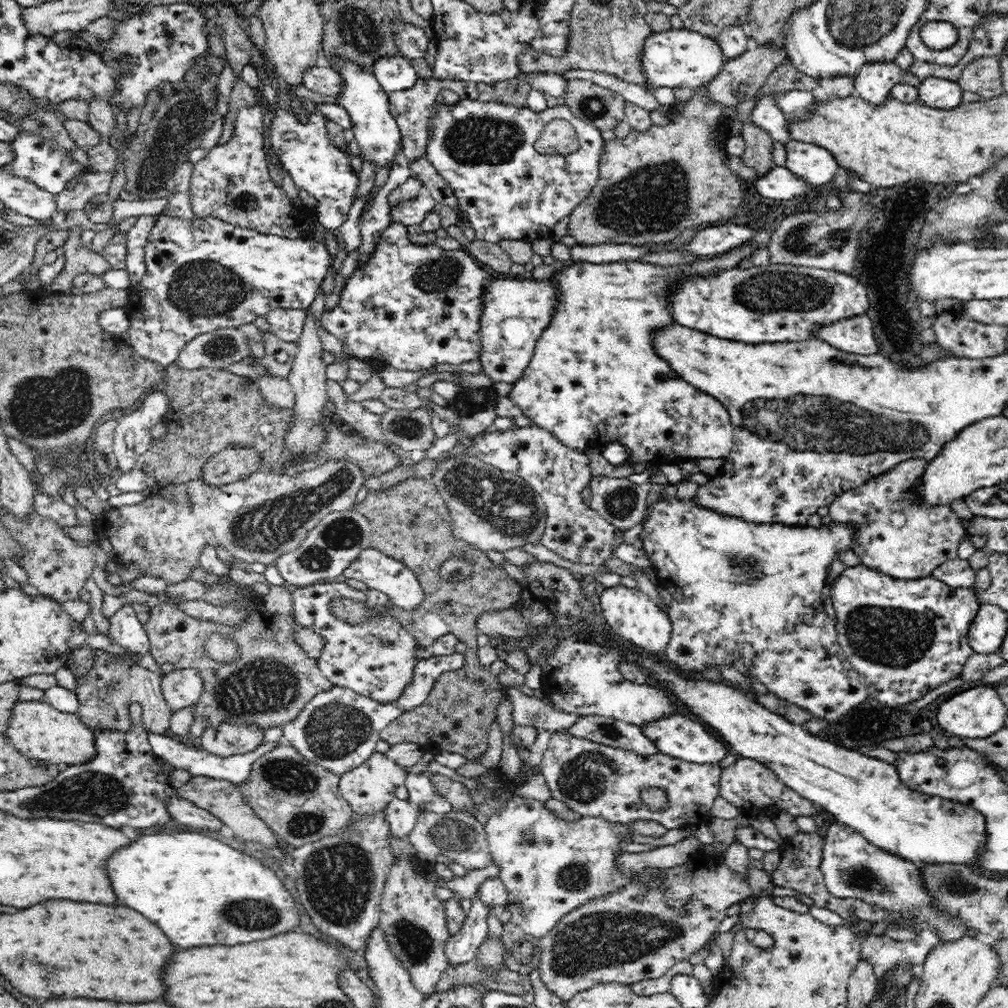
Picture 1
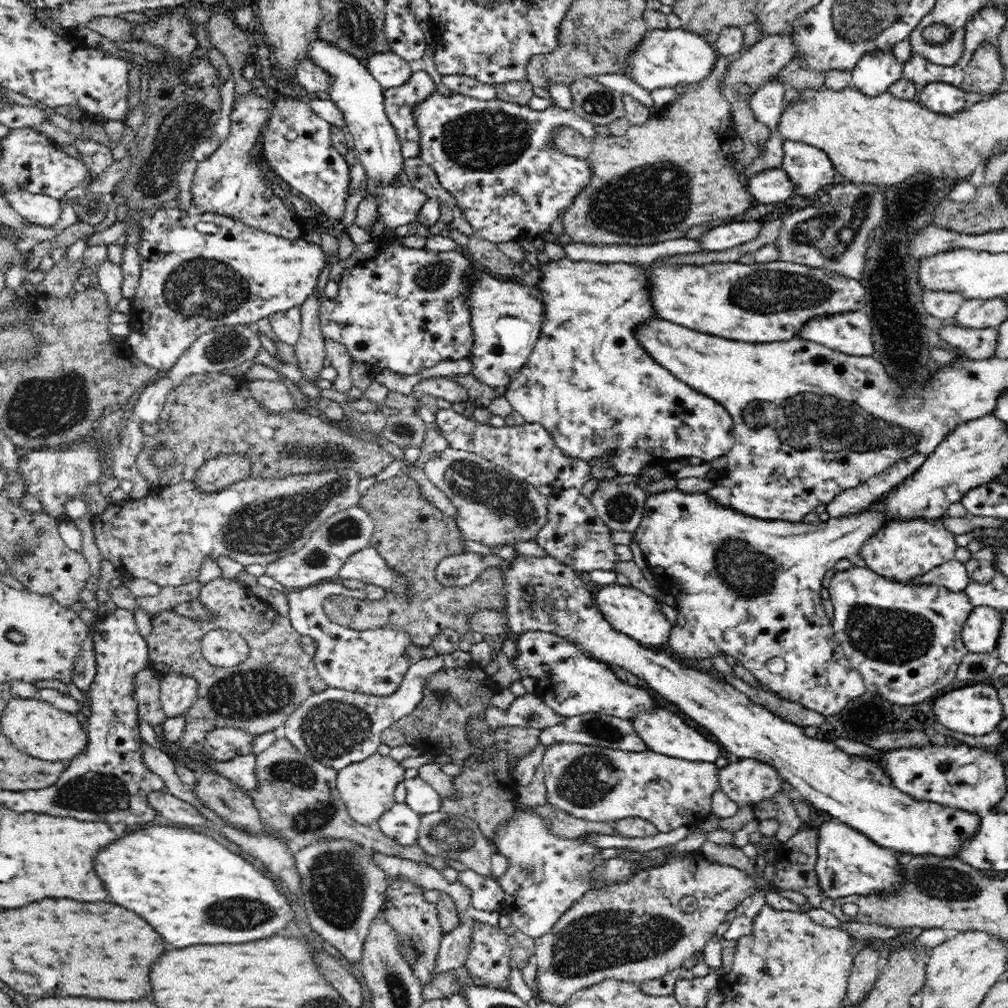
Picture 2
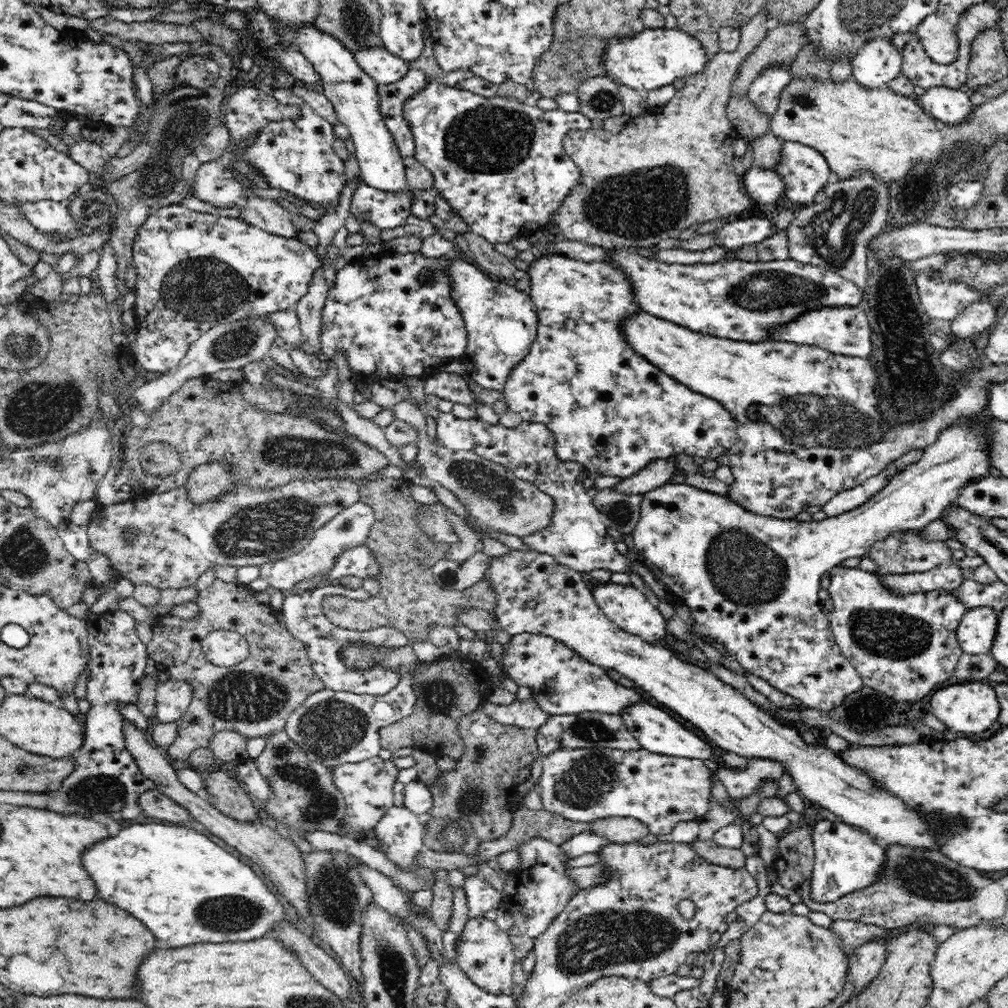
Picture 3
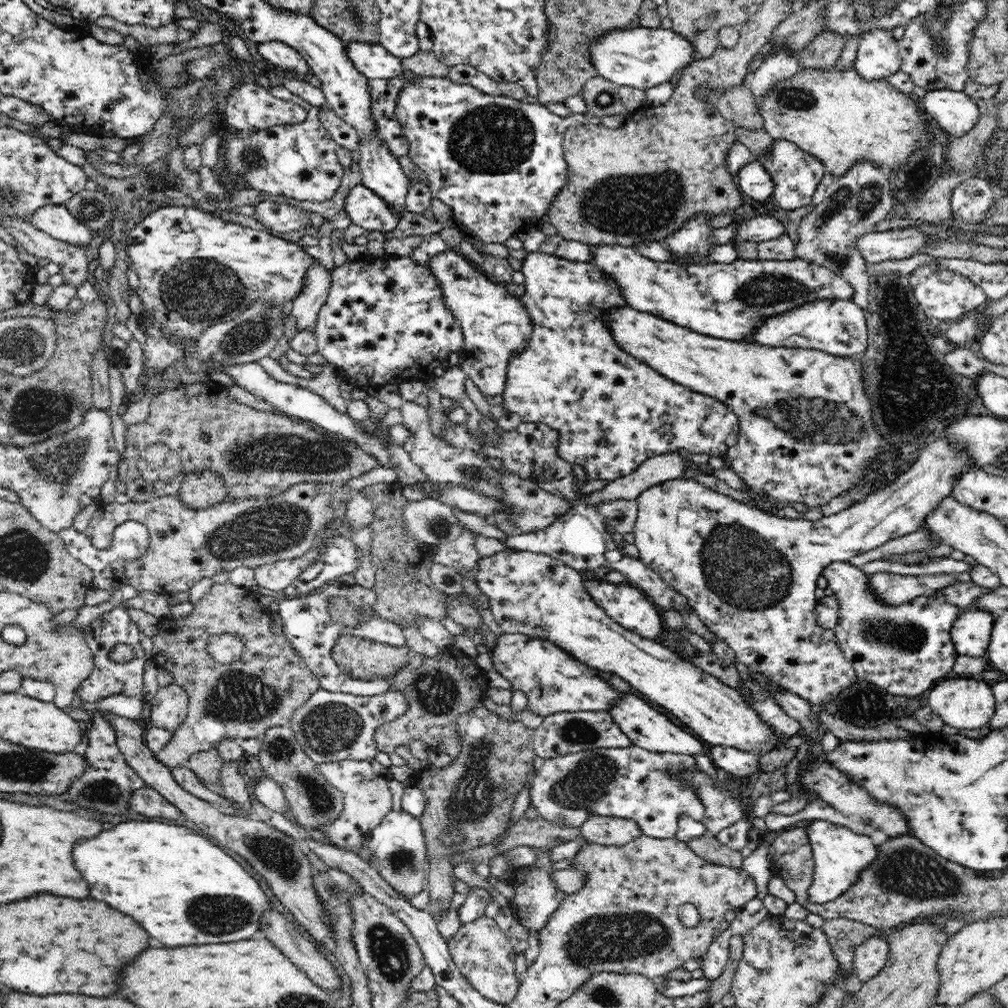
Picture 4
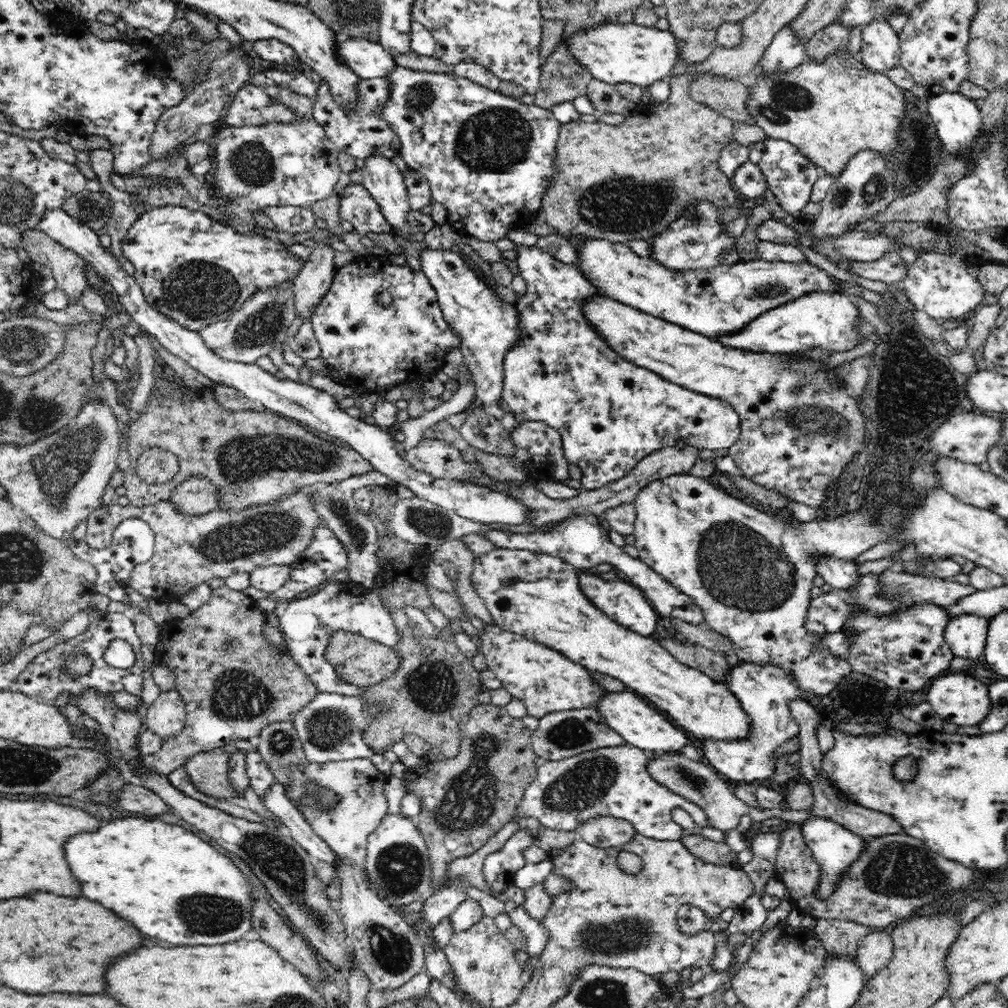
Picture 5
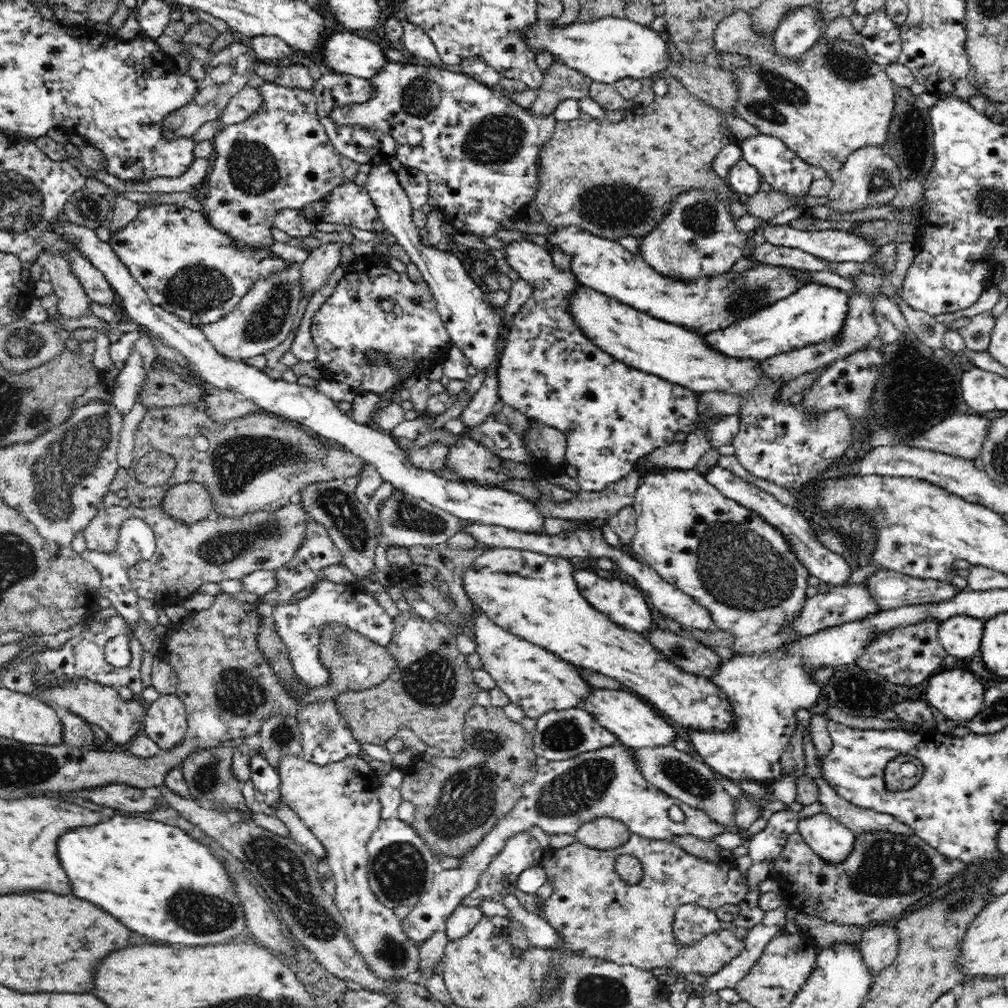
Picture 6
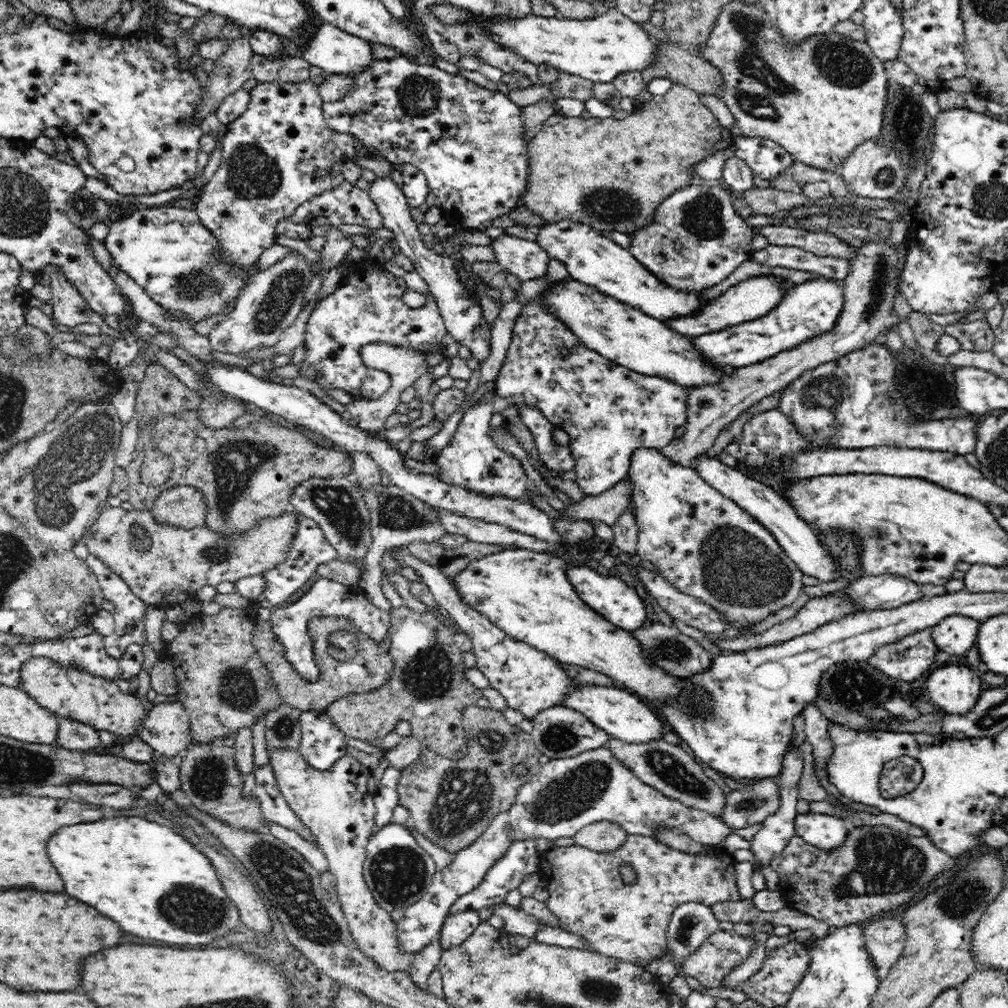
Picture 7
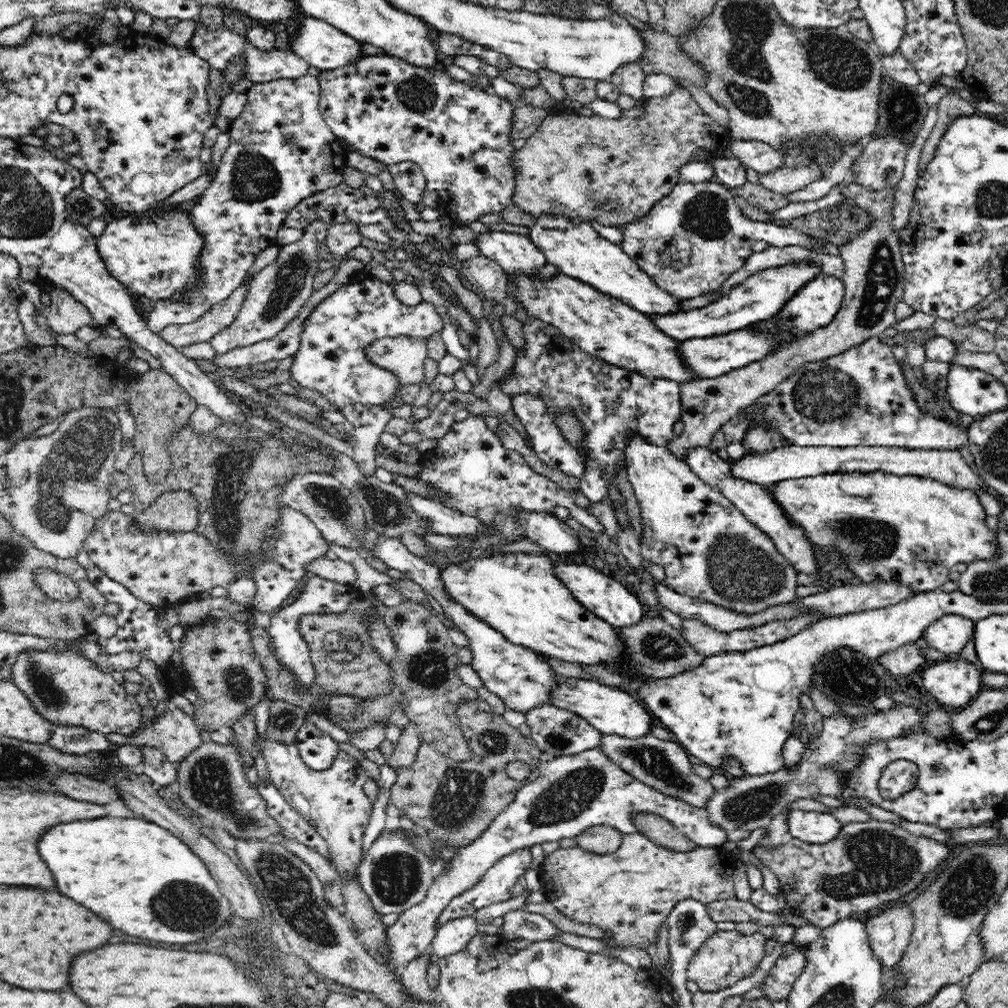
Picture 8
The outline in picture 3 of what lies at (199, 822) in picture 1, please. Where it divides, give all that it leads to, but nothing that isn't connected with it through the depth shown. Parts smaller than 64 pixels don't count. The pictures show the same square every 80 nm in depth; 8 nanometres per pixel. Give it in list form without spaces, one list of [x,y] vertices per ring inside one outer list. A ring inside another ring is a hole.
[[[160,790],[147,791],[140,797],[141,807],[152,819],[167,820],[167,822],[182,823],[192,820],[190,813],[182,808],[174,799],[168,798]]]

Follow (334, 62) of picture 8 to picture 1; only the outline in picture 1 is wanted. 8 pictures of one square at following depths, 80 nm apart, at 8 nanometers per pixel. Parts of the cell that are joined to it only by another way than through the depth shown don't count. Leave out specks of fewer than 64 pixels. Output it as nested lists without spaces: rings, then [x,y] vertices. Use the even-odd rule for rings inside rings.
[[[390,56],[376,62],[372,75],[388,94],[409,91],[418,80],[412,62],[402,56]]]

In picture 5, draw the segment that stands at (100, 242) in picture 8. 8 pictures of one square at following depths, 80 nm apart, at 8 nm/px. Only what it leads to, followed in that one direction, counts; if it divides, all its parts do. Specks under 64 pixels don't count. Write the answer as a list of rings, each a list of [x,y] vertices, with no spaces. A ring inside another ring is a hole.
[[[166,205],[156,207],[138,215],[120,243],[123,255],[134,266],[133,277],[143,289],[146,302],[171,322],[188,331],[200,331],[223,320],[229,320],[242,303],[254,294],[277,288],[284,290],[296,281],[304,261],[288,251],[284,243],[275,242],[262,233],[242,233],[222,221],[214,221],[205,212],[188,210],[183,206]]]

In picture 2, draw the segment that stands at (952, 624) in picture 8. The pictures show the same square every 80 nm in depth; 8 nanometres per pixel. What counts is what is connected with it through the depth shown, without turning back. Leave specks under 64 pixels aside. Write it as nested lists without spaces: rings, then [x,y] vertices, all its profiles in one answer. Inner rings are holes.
[[[975,606],[961,632],[968,653],[988,654],[996,651],[1002,623],[1002,613],[998,609]]]

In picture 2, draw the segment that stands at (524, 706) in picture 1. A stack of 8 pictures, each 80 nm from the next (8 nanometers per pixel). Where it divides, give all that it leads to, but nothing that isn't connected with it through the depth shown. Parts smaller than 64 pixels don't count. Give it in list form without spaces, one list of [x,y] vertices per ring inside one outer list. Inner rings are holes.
[[[526,693],[517,696],[510,708],[500,710],[487,708],[485,719],[488,724],[500,724],[500,726],[534,727],[542,730],[547,726],[558,724],[562,720],[561,714],[554,712],[536,693]]]

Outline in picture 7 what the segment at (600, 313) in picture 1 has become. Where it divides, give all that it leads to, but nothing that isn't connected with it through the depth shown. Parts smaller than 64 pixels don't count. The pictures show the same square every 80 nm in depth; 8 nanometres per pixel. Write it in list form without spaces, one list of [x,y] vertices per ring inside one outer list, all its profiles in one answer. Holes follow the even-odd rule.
[[[500,235],[489,244],[495,261],[521,280],[532,280],[547,273],[549,253],[536,241],[514,235]],[[544,297],[524,305],[515,320],[510,348],[507,348],[499,371],[500,378],[494,380],[494,391],[498,396],[505,398],[510,405],[537,408],[543,418],[570,435],[568,447],[571,458],[574,458],[575,481],[588,496],[598,496],[626,479],[632,456],[640,448],[660,449],[676,441],[674,430],[688,419],[687,387],[658,376],[634,372],[590,349],[576,333],[570,332],[557,314],[549,312]]]

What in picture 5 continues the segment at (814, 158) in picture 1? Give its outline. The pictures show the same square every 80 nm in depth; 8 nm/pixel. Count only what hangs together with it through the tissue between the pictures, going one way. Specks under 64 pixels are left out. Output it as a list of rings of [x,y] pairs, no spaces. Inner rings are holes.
[[[763,138],[748,147],[749,162],[756,164],[766,178],[767,186],[772,190],[781,207],[795,218],[811,201],[814,183],[817,183],[822,172],[814,162],[801,153],[796,146],[786,140]]]

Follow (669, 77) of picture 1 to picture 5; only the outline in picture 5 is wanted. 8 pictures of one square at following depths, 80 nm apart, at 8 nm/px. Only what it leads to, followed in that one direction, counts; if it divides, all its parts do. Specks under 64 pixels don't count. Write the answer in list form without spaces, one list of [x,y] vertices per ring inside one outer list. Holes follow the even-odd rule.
[[[634,22],[600,24],[600,27],[575,34],[567,44],[593,78],[608,84],[632,83],[644,88],[668,80],[681,58],[681,42],[673,33]]]

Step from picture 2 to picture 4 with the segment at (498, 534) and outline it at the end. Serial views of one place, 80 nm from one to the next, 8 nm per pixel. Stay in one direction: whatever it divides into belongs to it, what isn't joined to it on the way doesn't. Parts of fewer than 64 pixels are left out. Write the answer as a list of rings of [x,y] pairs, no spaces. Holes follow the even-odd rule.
[[[405,401],[399,409],[402,411],[403,425],[412,430],[415,438],[414,449],[409,453],[410,458],[427,474],[428,479],[448,485],[462,485],[486,497],[502,501],[503,508],[499,509],[498,513],[491,513],[490,517],[486,517],[490,525],[511,522],[517,528],[517,534],[528,534],[551,526],[572,507],[572,501],[542,490],[534,481],[523,479],[514,473],[502,474],[492,469],[484,458],[478,457],[473,450],[456,448],[434,436],[429,428],[428,411],[421,405]]]

